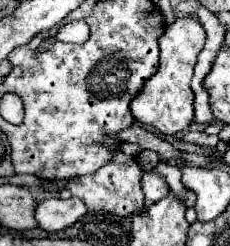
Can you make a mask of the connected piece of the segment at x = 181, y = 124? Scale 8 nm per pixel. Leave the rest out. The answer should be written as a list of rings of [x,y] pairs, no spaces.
[[[180,17],[172,25],[164,29],[164,35],[158,39],[160,43],[160,67],[156,75],[152,75],[142,91],[132,99],[130,109],[132,115],[144,123],[154,127],[164,135],[174,135],[178,131],[188,129],[194,119],[194,93],[190,89],[190,79],[194,75],[194,65],[198,53],[204,49],[206,31],[196,17]]]

